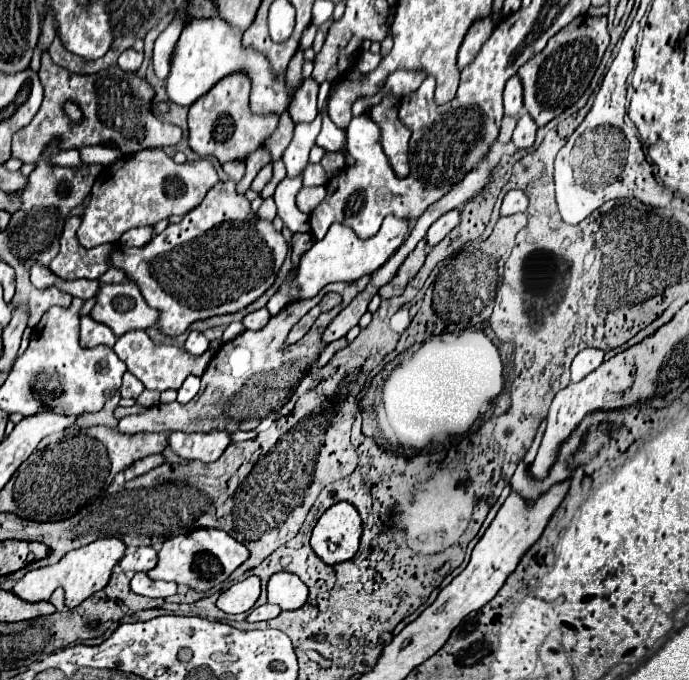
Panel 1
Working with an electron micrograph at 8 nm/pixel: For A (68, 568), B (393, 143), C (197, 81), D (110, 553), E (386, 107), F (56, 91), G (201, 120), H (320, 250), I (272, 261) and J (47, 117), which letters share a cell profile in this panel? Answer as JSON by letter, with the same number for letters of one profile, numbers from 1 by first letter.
{"A":1,"B":2,"C":3,"D":1,"E":2,"F":4,"G":5,"H":6,"I":7,"J":4}

